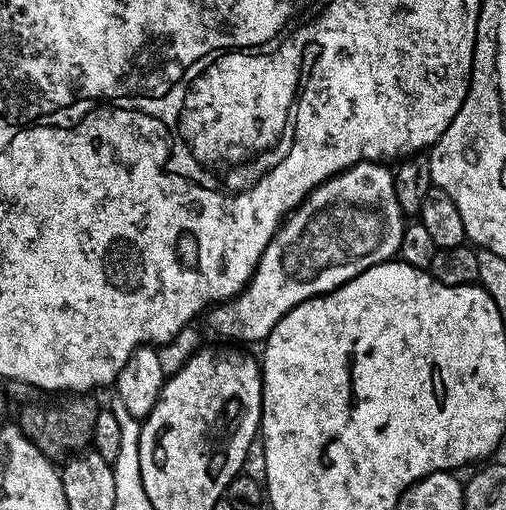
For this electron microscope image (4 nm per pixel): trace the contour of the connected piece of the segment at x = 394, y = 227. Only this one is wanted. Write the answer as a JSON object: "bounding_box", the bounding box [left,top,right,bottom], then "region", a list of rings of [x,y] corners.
{"bounding_box":[205,161,407,343],"region":[[[377,161],[356,163],[337,173],[335,177],[321,181],[293,211],[286,215],[286,220],[278,226],[268,247],[264,247],[249,283],[238,296],[205,310],[206,325],[216,336],[227,337],[230,340],[227,342],[230,343],[265,342],[272,327],[276,327],[279,319],[288,311],[292,311],[292,307],[318,297],[321,293],[331,293],[356,275],[368,271],[368,267],[376,267],[391,260],[398,253],[402,233],[406,227],[407,222],[400,207],[400,199],[396,199],[391,166]]]}

